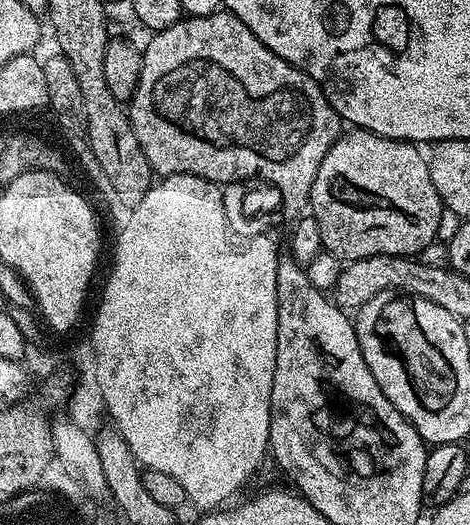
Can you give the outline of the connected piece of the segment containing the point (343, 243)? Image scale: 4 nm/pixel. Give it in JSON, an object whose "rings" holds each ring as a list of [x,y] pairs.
{"rings":[[[350,128],[347,131],[347,134],[346,131],[339,133],[338,139],[332,144],[332,148],[328,148],[328,152],[320,164],[320,172],[316,172],[316,180],[312,184],[312,192],[310,193],[309,209],[312,211],[312,217],[316,220],[316,224],[320,224],[320,236],[325,253],[336,256],[343,263],[355,262],[361,258],[376,256],[377,254],[418,256],[424,248],[436,241],[440,228],[440,216],[444,209],[442,198],[436,192],[436,184],[432,184],[427,155],[423,151],[421,154],[418,151],[421,149],[413,142],[401,142],[395,138],[385,138],[379,134],[374,134],[370,130]]]}

